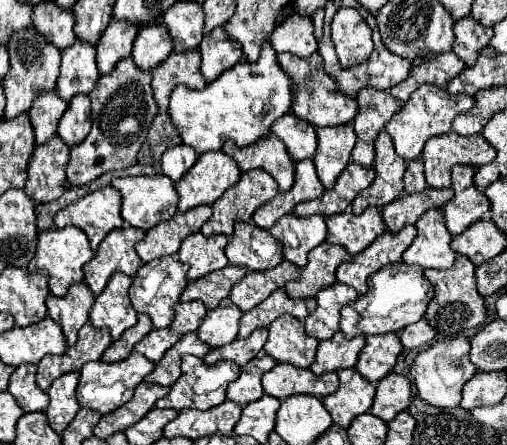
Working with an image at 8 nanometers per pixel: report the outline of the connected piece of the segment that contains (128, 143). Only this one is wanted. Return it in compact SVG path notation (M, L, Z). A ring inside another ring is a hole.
M131 57L121 59L115 69L101 75L95 89L89 93L93 129L87 139L71 147L71 159L67 165L67 181L73 187L87 185L99 175L115 169L125 169L137 163L137 151L143 145L149 125L157 115L157 105L151 93L151 73L135 67Z

